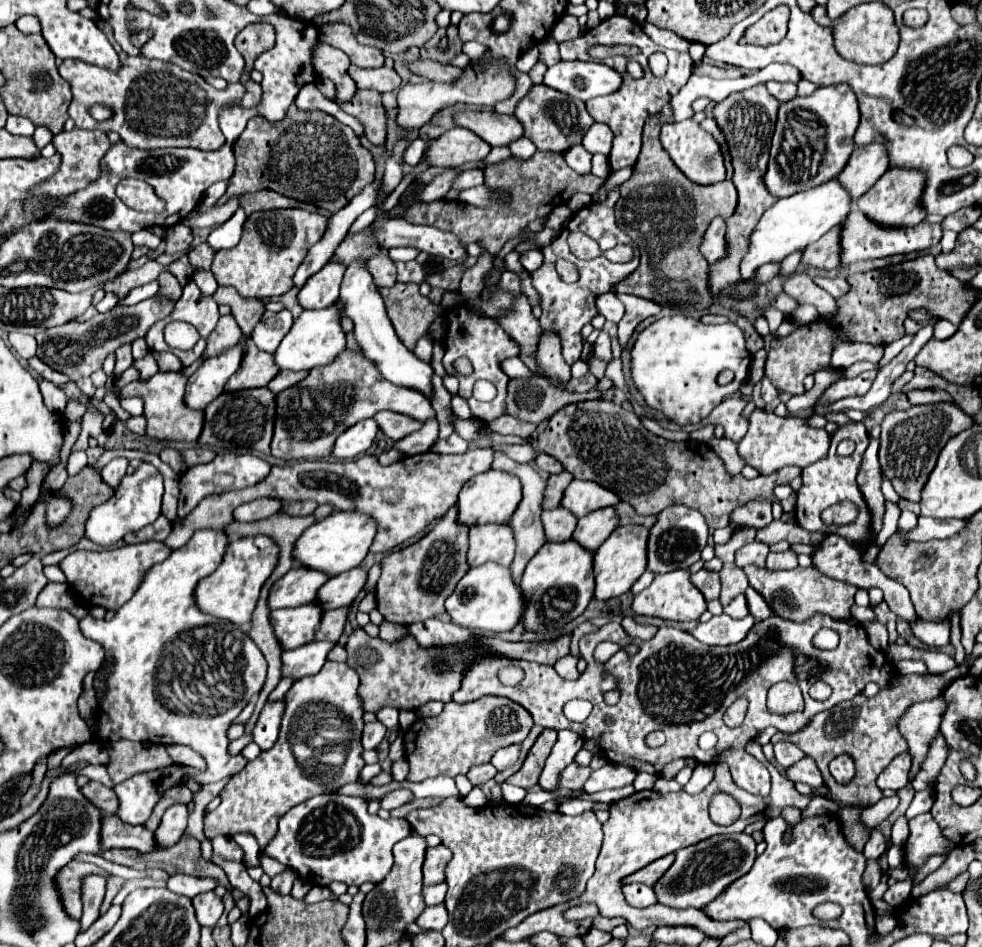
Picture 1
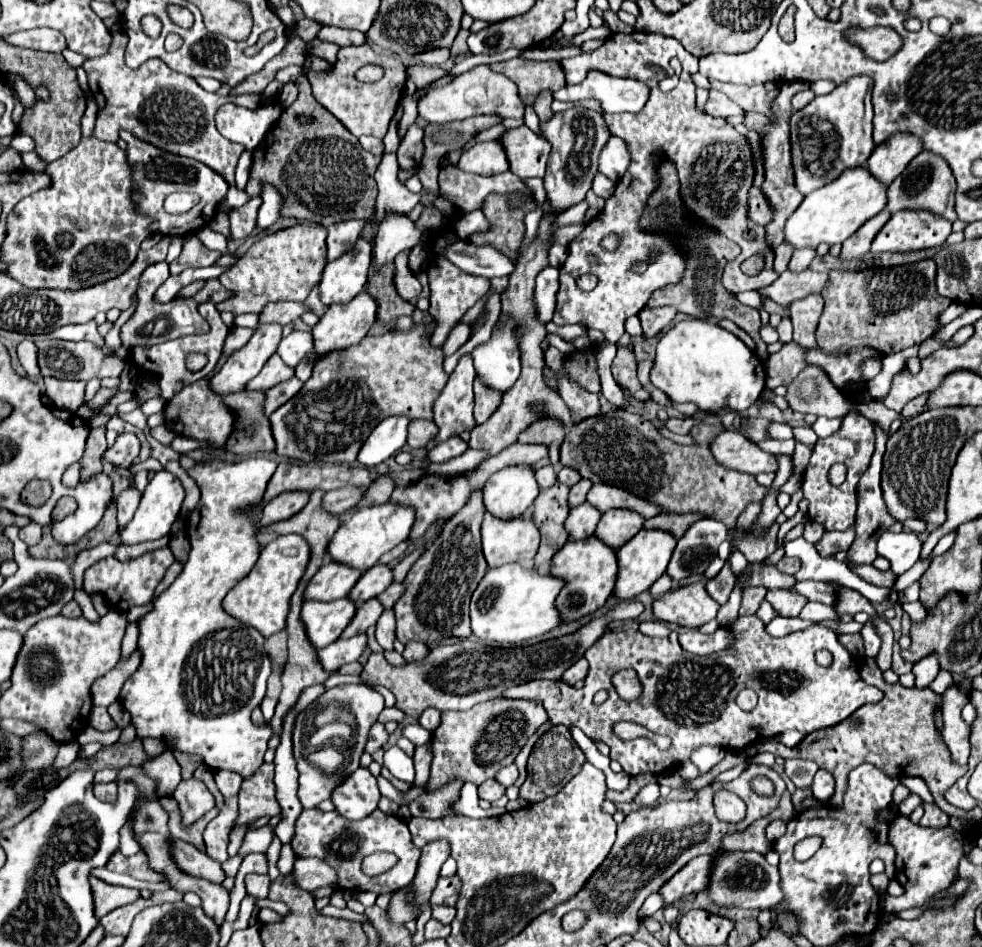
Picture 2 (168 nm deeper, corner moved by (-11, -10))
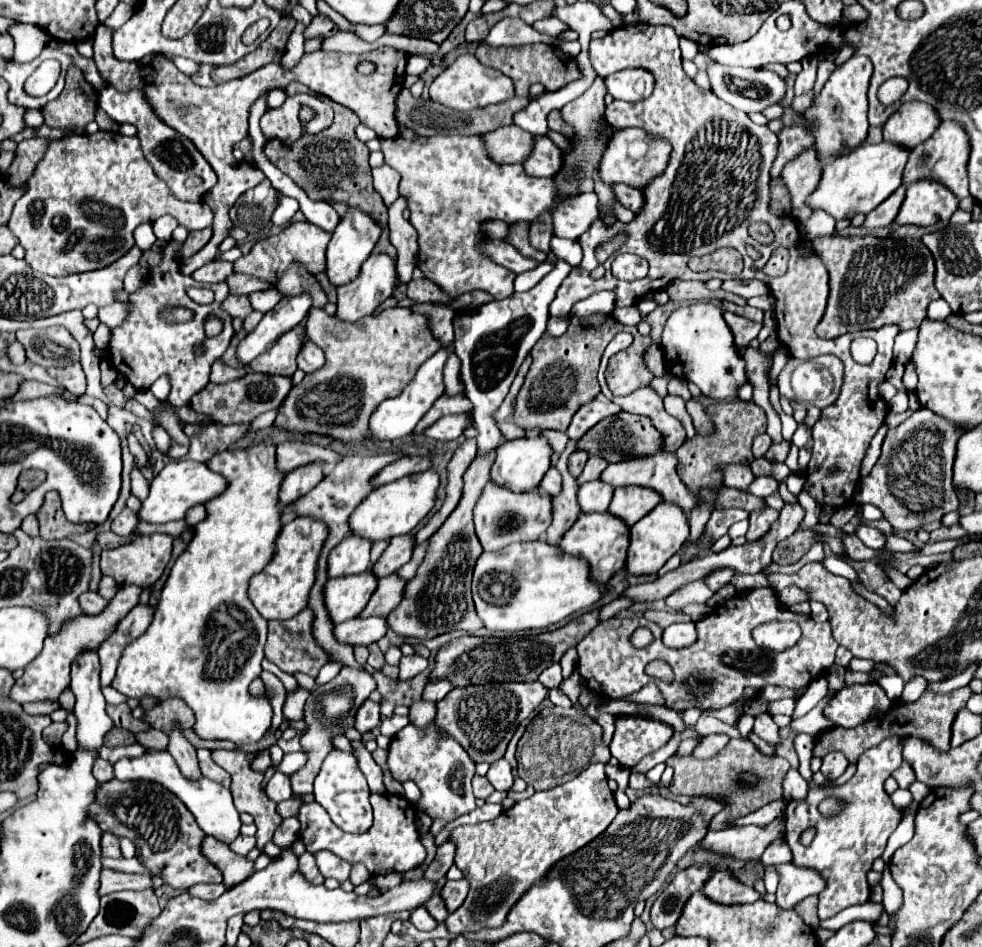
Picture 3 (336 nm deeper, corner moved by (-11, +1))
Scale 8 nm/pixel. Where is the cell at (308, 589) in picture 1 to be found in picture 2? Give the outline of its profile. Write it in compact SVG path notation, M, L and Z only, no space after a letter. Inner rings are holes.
M328 560L316 576L308 584L308 592L304 594L306 600L336 600L350 594L354 584L360 580L364 572L334 560Z

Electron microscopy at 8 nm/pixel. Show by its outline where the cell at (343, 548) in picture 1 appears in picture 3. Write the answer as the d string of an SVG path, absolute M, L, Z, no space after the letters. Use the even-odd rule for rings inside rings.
M428 469L424 473L414 473L370 491L370 495L354 509L350 517L352 533L356 533L358 537L368 537L368 541L392 539L396 535L410 533L434 507L438 483L440 483L438 473Z

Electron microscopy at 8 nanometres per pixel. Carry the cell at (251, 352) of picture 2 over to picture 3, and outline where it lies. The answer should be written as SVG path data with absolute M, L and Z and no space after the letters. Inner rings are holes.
M298 295L298 297L284 297L274 309L270 309L264 319L258 323L258 327L246 335L244 341L240 341L236 349L236 357L242 365L250 365L258 355L262 355L266 349L270 349L272 343L278 341L280 335L294 329L304 315L310 309L310 297Z

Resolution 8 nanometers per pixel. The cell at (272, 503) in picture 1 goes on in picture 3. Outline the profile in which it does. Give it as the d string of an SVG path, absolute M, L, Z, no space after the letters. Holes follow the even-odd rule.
M304 465L296 471L284 475L280 485L280 505L290 505L296 499L304 497L312 487L316 487L324 479L322 465Z

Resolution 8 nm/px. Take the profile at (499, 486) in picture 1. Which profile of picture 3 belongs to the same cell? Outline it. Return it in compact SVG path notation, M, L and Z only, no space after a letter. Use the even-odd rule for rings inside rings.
M522 437L522 439L514 439L514 441L506 441L504 445L498 447L496 451L496 461L492 465L492 481L498 483L500 487L512 489L512 493L528 493L534 491L544 473L550 467L550 455L552 449L548 445L548 441L544 441L544 437Z

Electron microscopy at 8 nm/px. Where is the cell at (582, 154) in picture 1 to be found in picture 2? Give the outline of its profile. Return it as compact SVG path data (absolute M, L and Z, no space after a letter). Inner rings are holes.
M596 174L596 180L594 180L594 186L592 186L592 190L594 190L594 194L596 194L596 196L600 196L600 198L608 200L608 198L614 194L614 190L616 190L616 184L612 184L612 180L608 180L606 176L600 176L600 174Z

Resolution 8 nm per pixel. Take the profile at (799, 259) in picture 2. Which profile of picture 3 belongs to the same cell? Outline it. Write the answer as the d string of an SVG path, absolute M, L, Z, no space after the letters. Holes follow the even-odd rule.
M816 211L816 213L812 213L810 219L806 219L806 221L800 223L802 239L804 241L814 241L816 237L832 235L834 233L834 225L836 225L836 221L828 213Z

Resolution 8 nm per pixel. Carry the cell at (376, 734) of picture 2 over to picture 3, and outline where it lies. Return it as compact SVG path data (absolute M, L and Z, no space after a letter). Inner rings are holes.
M370 699L362 703L362 707L358 709L356 713L356 723L354 727L360 731L360 733L370 733L374 727L380 725L380 705L378 703L372 703Z

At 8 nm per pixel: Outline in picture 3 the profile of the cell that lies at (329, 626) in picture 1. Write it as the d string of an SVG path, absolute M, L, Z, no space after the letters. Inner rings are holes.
M394 573L390 577L382 577L378 581L376 591L372 593L368 605L364 607L364 611L358 617L386 617L400 601L402 601L402 591L404 591L404 581Z

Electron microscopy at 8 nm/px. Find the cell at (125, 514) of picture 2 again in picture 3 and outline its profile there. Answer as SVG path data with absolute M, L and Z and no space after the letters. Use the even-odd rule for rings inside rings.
M124 507L124 511L112 521L112 531L114 531L116 535L122 535L122 537L124 537L124 535L130 535L136 525L138 525L136 513L134 513L132 509Z

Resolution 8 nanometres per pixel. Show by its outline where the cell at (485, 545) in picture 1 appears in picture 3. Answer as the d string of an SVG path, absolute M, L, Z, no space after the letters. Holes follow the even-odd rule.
M492 481L484 487L484 491L476 503L476 509L474 509L476 535L478 535L484 551L504 549L506 545L510 545L514 541L536 541L548 529L550 521L552 521L550 497L542 497L542 495L538 495L538 491L512 493L508 489L494 485Z

